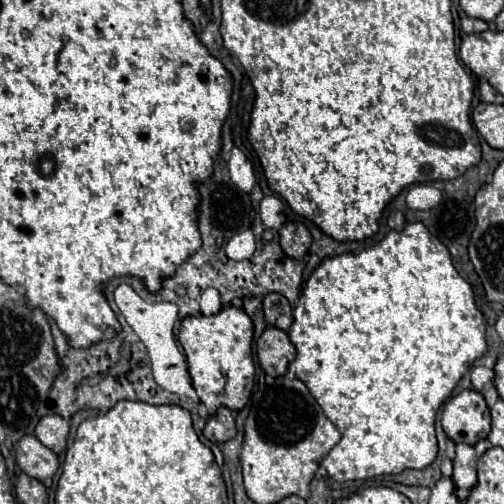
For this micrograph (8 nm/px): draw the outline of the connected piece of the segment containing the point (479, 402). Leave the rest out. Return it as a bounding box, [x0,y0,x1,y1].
[441,390,491,446]

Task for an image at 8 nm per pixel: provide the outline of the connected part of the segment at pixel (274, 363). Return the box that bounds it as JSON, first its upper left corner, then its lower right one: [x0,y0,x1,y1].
[257,328,295,376]

